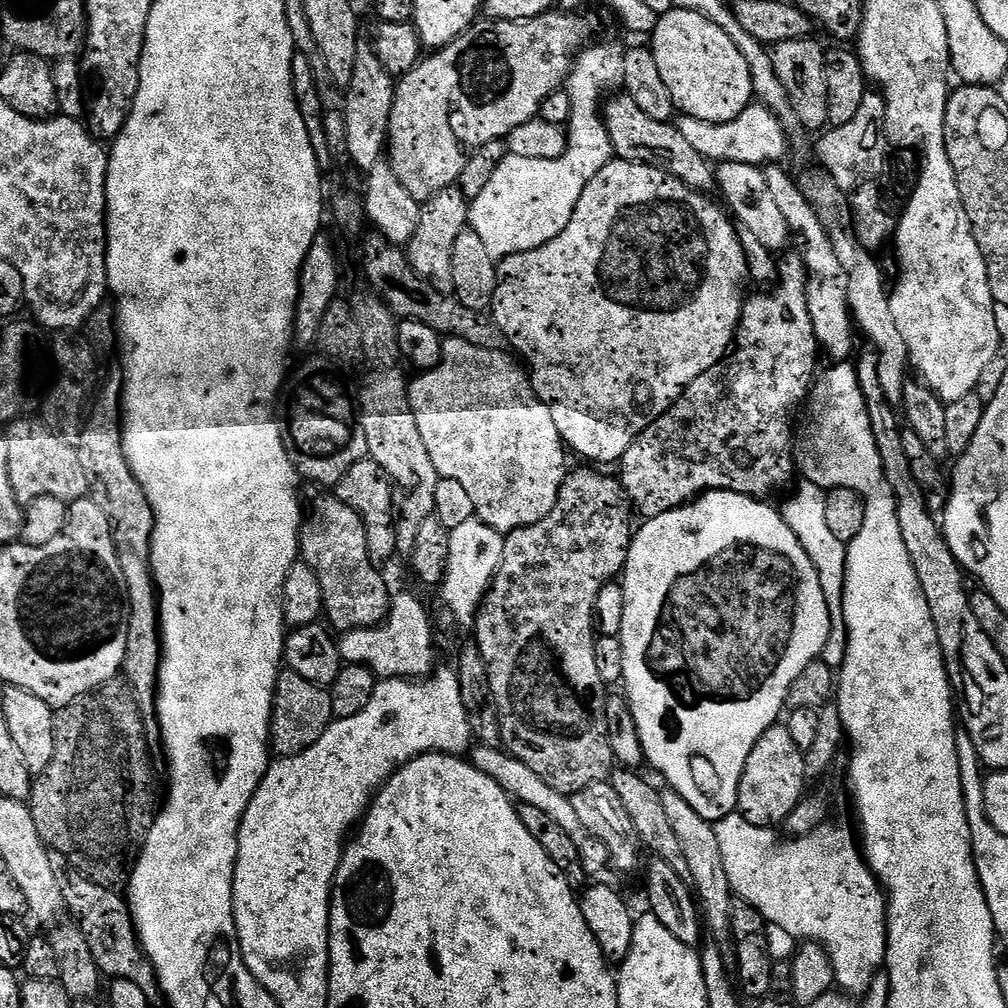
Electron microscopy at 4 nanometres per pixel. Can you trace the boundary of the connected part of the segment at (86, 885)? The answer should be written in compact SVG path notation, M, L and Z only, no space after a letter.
M52 852L50 866L54 869L54 878L58 878L58 887L62 889L67 915L82 930L86 946L90 946L90 954L94 954L94 962L101 973L112 980L134 982L146 993L149 1005L161 1003L160 979L156 976L156 967L148 961L148 955L140 945L140 936L132 921L132 910L127 899L119 891L103 888L83 876L62 854Z

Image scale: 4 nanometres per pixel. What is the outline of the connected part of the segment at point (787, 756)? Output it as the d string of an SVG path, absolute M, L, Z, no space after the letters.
M777 722L767 728L762 738L758 738L754 750L750 750L750 758L746 758L736 799L740 819L759 828L775 829L783 825L785 818L806 795L804 753L798 750L794 738L790 738L790 730L783 723Z

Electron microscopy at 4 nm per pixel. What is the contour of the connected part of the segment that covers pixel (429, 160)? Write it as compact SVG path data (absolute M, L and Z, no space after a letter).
M553 10L533 20L477 23L445 48L433 51L429 60L428 57L421 59L410 74L399 77L394 110L390 114L386 156L410 198L423 202L453 187L474 150L486 146L486 142L504 140L514 126L539 117L542 102L565 87L576 57L596 32L596 24L590 17L576 14L572 10Z

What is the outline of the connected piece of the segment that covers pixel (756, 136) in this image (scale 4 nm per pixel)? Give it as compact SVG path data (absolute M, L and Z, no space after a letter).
M759 102L749 104L738 118L730 122L715 124L714 122L702 122L693 116L681 115L674 124L678 131L711 162L746 162L747 164L759 164L772 166L788 152L788 136L783 124L771 110Z

